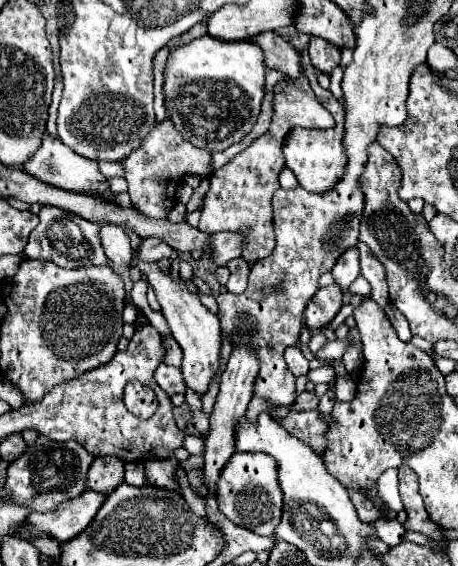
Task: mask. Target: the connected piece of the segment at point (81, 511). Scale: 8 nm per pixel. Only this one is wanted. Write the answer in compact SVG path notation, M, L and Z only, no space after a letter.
M86 490L82 496L62 502L56 510L44 514L30 514L28 528L30 534L48 534L58 538L60 542L72 540L74 536L82 534L86 526L94 520L98 508L104 504L106 496L102 492Z

